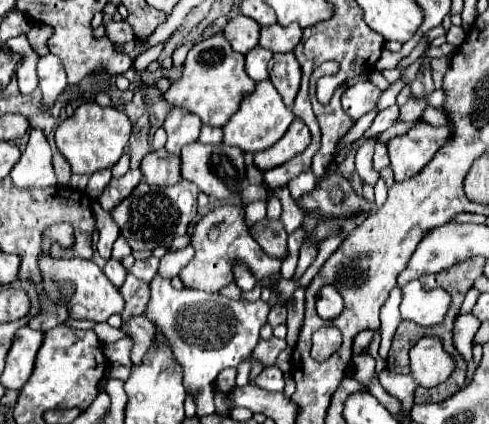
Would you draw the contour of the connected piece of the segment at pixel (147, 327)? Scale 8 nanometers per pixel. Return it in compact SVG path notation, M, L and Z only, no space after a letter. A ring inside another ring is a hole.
M136 315L130 317L128 321L122 321L122 329L126 337L132 339L132 353L130 353L132 363L140 363L140 359L154 341L154 325L146 319L146 315Z

